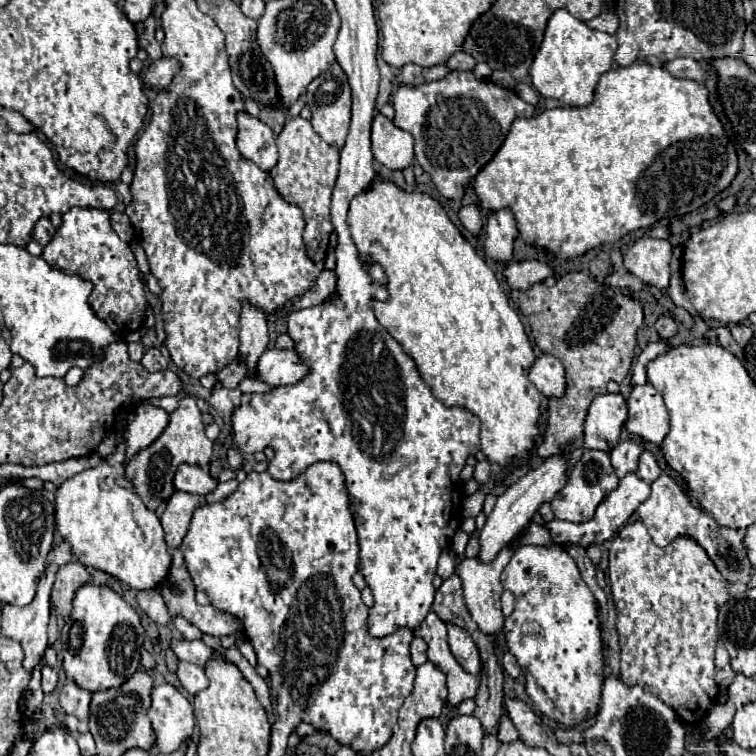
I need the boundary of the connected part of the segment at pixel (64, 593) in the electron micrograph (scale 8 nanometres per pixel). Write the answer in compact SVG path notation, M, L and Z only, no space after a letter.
M70 561L58 569L54 589L52 589L52 601L54 601L58 615L62 615L64 619L70 617L74 593L90 581L92 581L92 577L90 577L88 569L78 561Z

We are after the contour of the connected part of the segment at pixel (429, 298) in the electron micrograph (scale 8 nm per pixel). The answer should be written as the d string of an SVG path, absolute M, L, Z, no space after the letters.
M380 177L350 201L348 225L360 261L366 265L378 263L388 279L386 289L390 297L386 301L374 301L372 305L376 319L414 359L416 369L432 389L432 395L448 407L466 407L480 419L482 453L488 461L498 463L500 467L514 461L528 461L538 435L536 421L540 417L540 393L528 381L528 369L536 357L524 325L518 313L508 305L492 269L462 237L460 229L450 221L436 199L420 191L408 193L396 183Z

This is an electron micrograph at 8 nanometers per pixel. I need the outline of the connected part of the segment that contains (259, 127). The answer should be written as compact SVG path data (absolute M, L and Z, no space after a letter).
M240 111L236 117L238 117L236 145L240 155L248 161L254 161L262 171L270 171L278 161L276 137L272 129L246 111Z

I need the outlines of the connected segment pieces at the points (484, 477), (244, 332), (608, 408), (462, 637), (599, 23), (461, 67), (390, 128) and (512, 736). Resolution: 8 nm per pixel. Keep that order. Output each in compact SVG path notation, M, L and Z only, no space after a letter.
M478 461L478 463L476 463L474 479L476 479L478 483L482 483L482 485L490 479L490 465L488 465L488 461Z
M242 301L240 313L240 357L246 361L248 371L254 371L258 357L268 345L266 313L248 301Z
M596 395L588 407L584 423L584 447L610 453L618 445L618 437L627 417L627 403L622 395Z
M448 623L448 643L450 643L450 649L452 649L456 661L458 661L468 673L478 675L480 669L482 669L482 663L480 663L478 647L476 647L476 643L472 641L470 633L468 633L464 627L458 627L458 625Z
M602 11L598 17L590 19L586 25L596 29L596 31L604 31L604 33L614 35L616 29L618 29L618 17L614 13L610 13L610 11Z
M458 51L458 53L454 53L448 61L446 61L446 65L450 67L450 69L458 69L458 71L472 71L474 69L474 65L476 65L476 61L474 61L474 57L472 55L468 55L468 53L464 53L464 51Z
M376 113L372 121L372 153L374 159L386 165L388 169L404 169L412 163L414 157L414 137L396 127L382 113Z
M504 715L504 717L502 717L502 721L500 721L498 741L500 741L500 743L512 743L512 741L518 741L516 727L514 727L514 725L512 725L512 721L508 719L508 715Z

